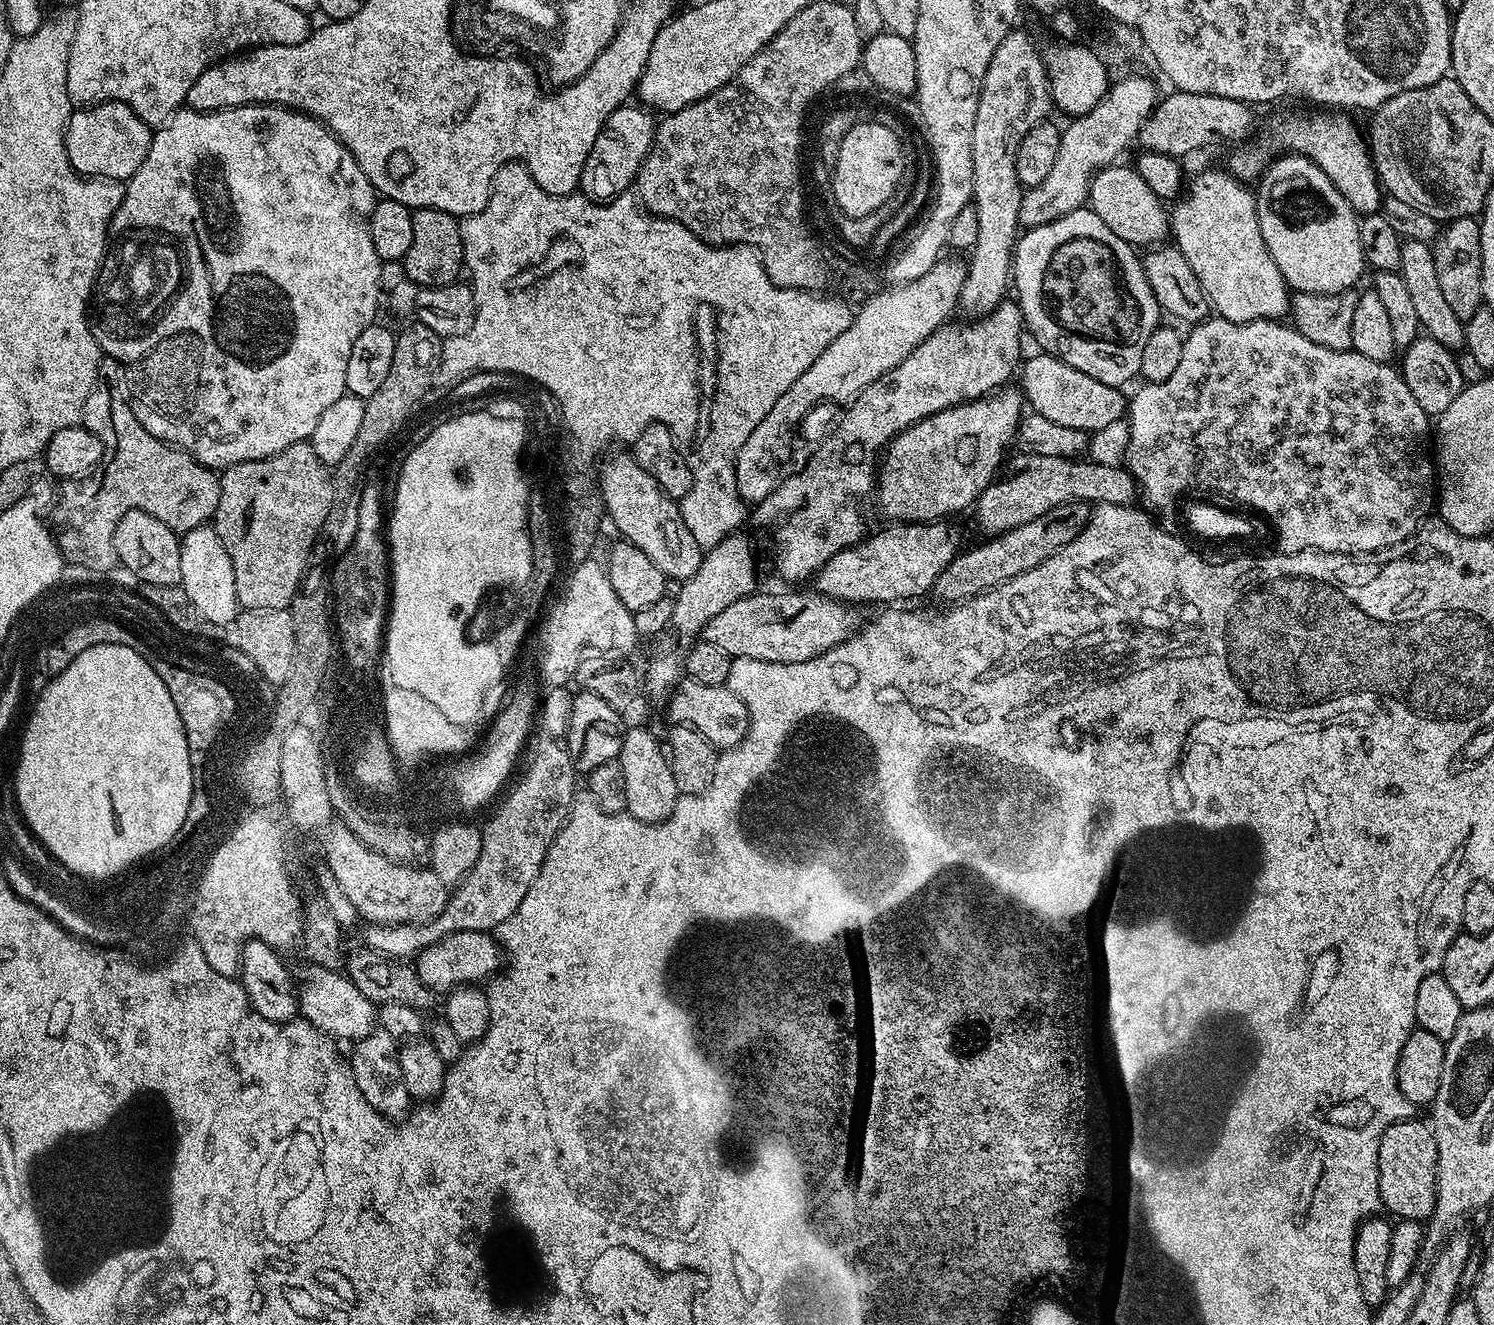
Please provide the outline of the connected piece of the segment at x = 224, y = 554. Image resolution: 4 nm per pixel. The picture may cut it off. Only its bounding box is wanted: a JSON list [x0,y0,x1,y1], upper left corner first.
[183,526,242,625]

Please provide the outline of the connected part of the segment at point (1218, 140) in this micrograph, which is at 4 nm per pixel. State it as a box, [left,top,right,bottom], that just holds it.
[1138,90,1253,158]

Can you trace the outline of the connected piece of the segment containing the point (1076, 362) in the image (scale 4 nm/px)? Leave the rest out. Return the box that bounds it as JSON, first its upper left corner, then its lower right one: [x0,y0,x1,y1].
[1014,206,1162,386]

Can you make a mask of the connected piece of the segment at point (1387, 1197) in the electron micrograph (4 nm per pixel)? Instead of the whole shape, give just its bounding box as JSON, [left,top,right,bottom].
[1380,1119,1441,1222]

